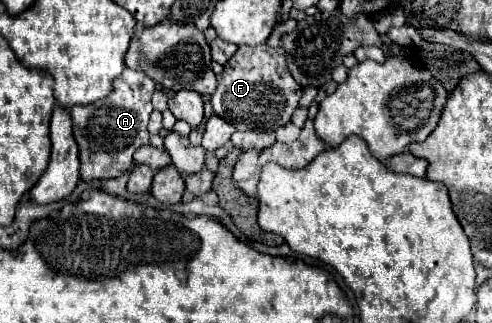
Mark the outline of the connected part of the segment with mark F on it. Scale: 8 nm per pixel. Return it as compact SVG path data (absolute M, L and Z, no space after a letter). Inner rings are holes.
M267 43L257 47L241 45L223 67L217 81L219 85L211 95L211 105L221 119L229 121L239 131L277 131L281 125L291 121L303 91L287 71L285 51L281 47L273 49Z

